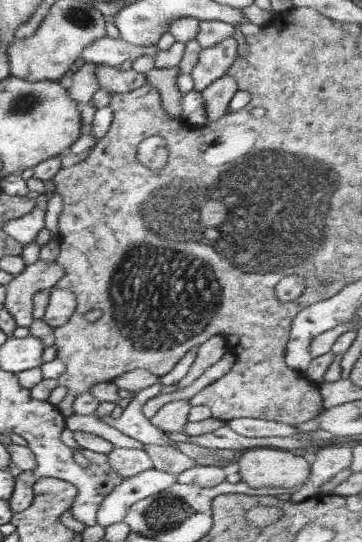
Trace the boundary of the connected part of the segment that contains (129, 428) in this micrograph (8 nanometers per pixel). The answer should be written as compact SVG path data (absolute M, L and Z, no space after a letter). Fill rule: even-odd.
M156 383L138 391L125 406L123 413L116 418L112 418L110 414L100 415L97 412L92 415L143 444L171 446L170 438L160 429L157 429L145 415L140 413L142 406L149 398L161 394L162 387L162 383Z

